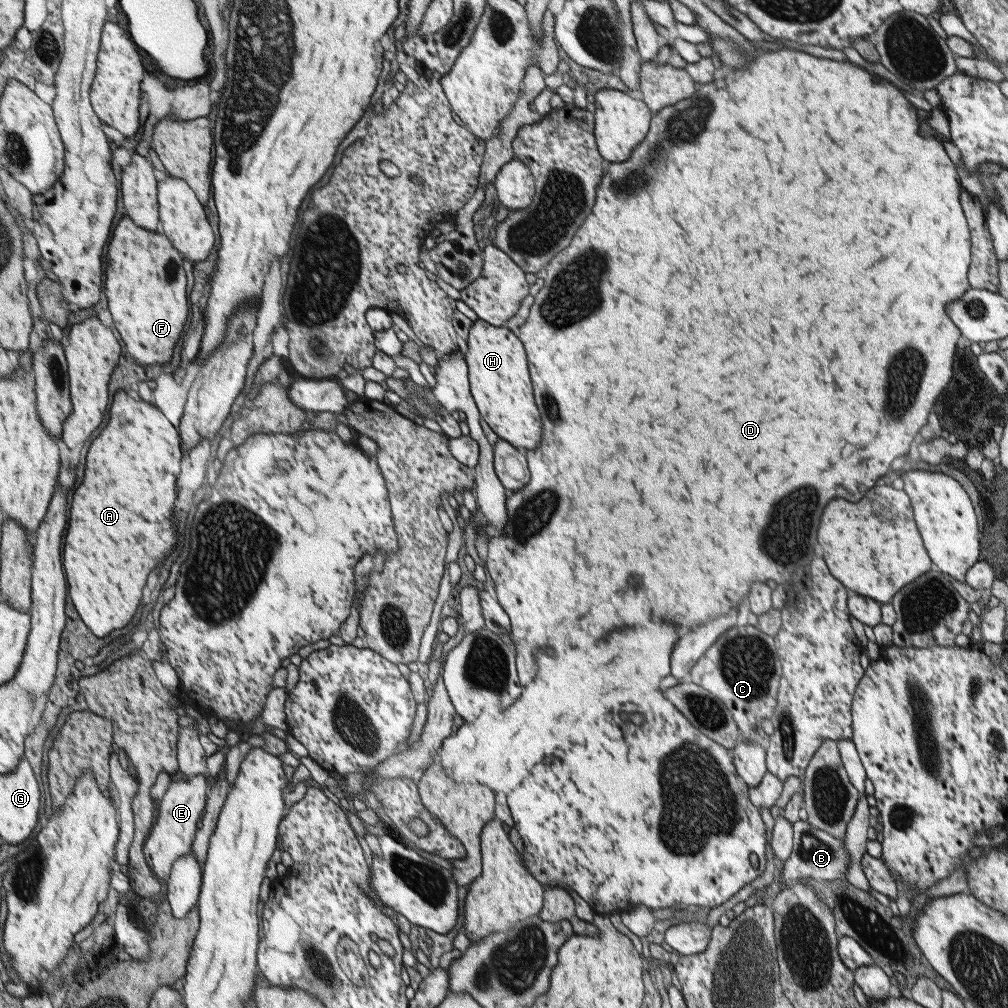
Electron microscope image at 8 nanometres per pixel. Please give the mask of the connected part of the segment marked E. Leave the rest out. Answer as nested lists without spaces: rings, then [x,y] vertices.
[[[175,775],[169,793],[159,799],[159,813],[155,828],[147,840],[147,858],[155,873],[168,882],[181,856],[193,852],[196,837],[203,822],[210,798],[210,782],[207,775]]]

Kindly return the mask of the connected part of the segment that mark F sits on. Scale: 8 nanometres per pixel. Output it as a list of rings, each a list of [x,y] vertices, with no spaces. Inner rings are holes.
[[[123,215],[116,227],[112,246],[109,246],[108,278],[105,293],[109,300],[114,326],[120,330],[126,348],[137,358],[141,365],[166,364],[172,362],[178,342],[190,320],[190,286],[186,272],[185,254],[176,248],[166,234],[148,230],[140,226],[132,215]]]

